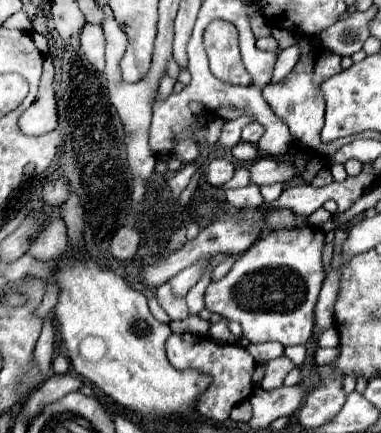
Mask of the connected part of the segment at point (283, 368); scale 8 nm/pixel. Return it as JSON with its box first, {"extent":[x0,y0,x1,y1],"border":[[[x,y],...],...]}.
{"extent":[262,355,294,389],"border":[[[282,355],[278,359],[272,359],[266,363],[266,375],[262,381],[262,389],[276,389],[284,385],[284,377],[294,369],[294,363]]]}

